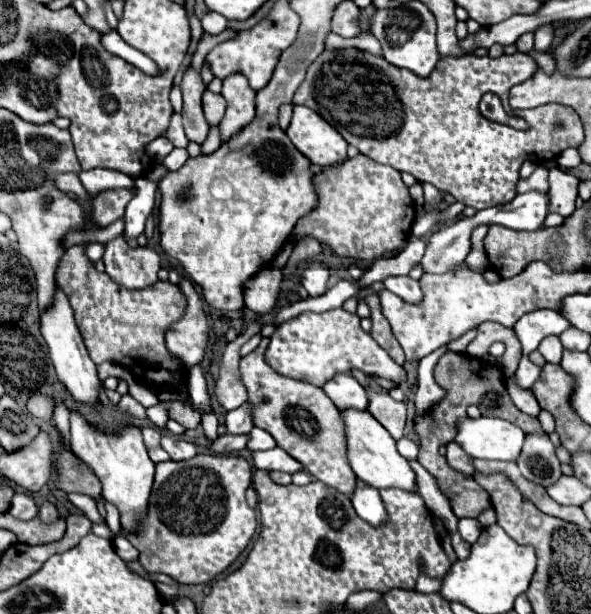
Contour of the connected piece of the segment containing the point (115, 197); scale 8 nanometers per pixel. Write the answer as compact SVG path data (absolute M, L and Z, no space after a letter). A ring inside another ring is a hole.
M137 187L133 189L113 189L113 191L103 191L95 201L93 201L93 211L91 219L99 223L101 227L111 225L113 221L121 219L125 215L127 203L137 195Z

